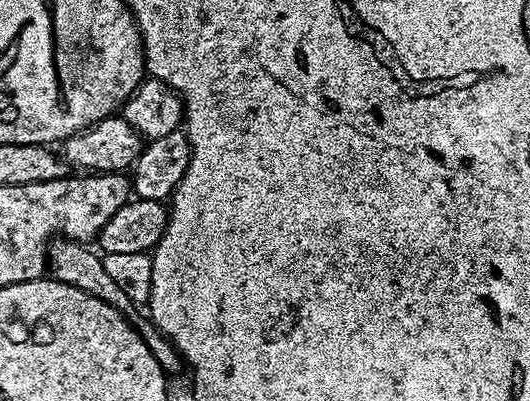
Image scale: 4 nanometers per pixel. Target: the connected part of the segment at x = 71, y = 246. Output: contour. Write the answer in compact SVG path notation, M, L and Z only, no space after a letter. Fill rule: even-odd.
M64 238L54 239L50 243L49 259L51 272L54 279L61 280L67 284L74 284L77 288L83 289L93 296L99 296L106 300L113 308L117 308L128 317L130 323L138 329L141 336L144 337L148 344L148 348L155 354L156 360L159 362L161 369L168 377L173 376L185 370L184 360L181 359L180 353L173 347L172 343L161 335L160 329L153 323L148 313L142 309L137 310L132 302L132 295L123 290L110 274L105 270L104 259L94 250L88 249L89 246L82 241L67 240Z

